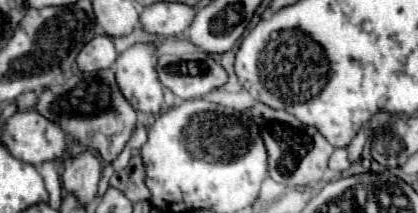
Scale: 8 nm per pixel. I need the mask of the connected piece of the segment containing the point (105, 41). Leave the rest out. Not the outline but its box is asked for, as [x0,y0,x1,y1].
[76,36,116,72]

